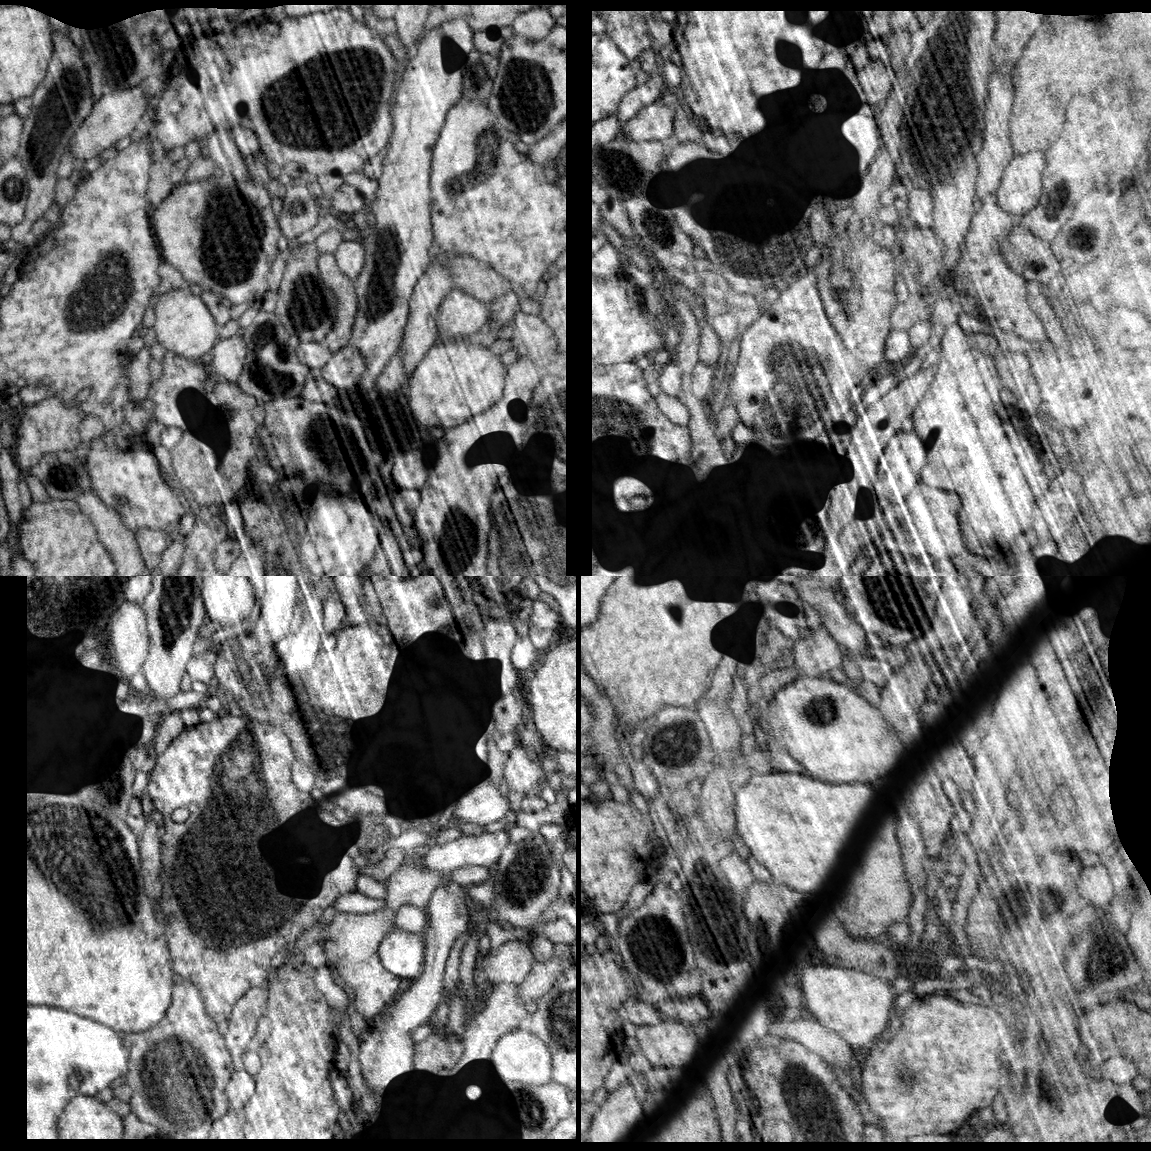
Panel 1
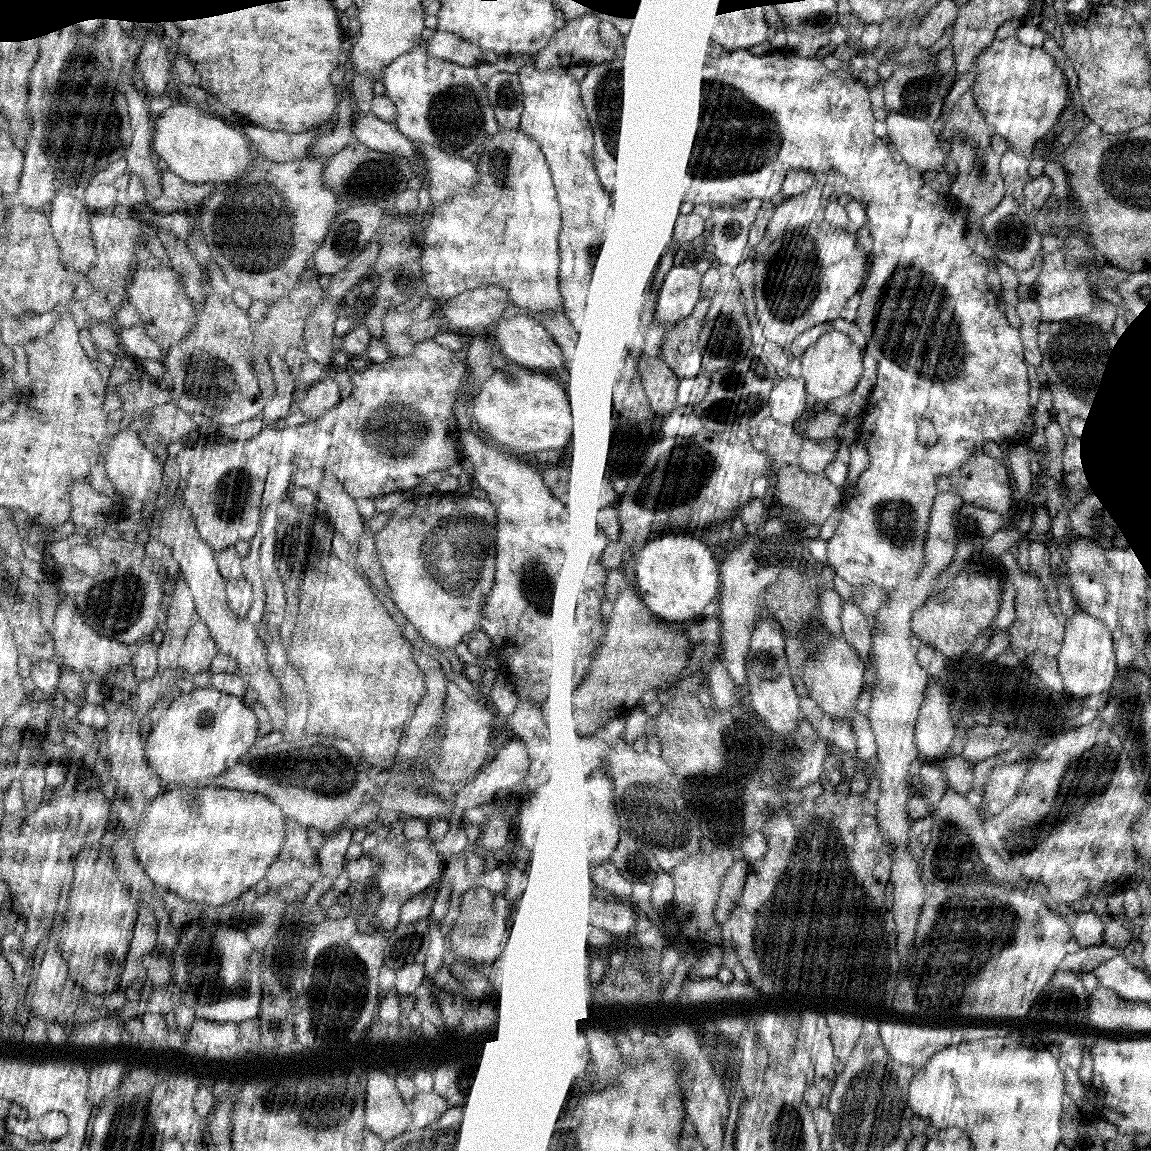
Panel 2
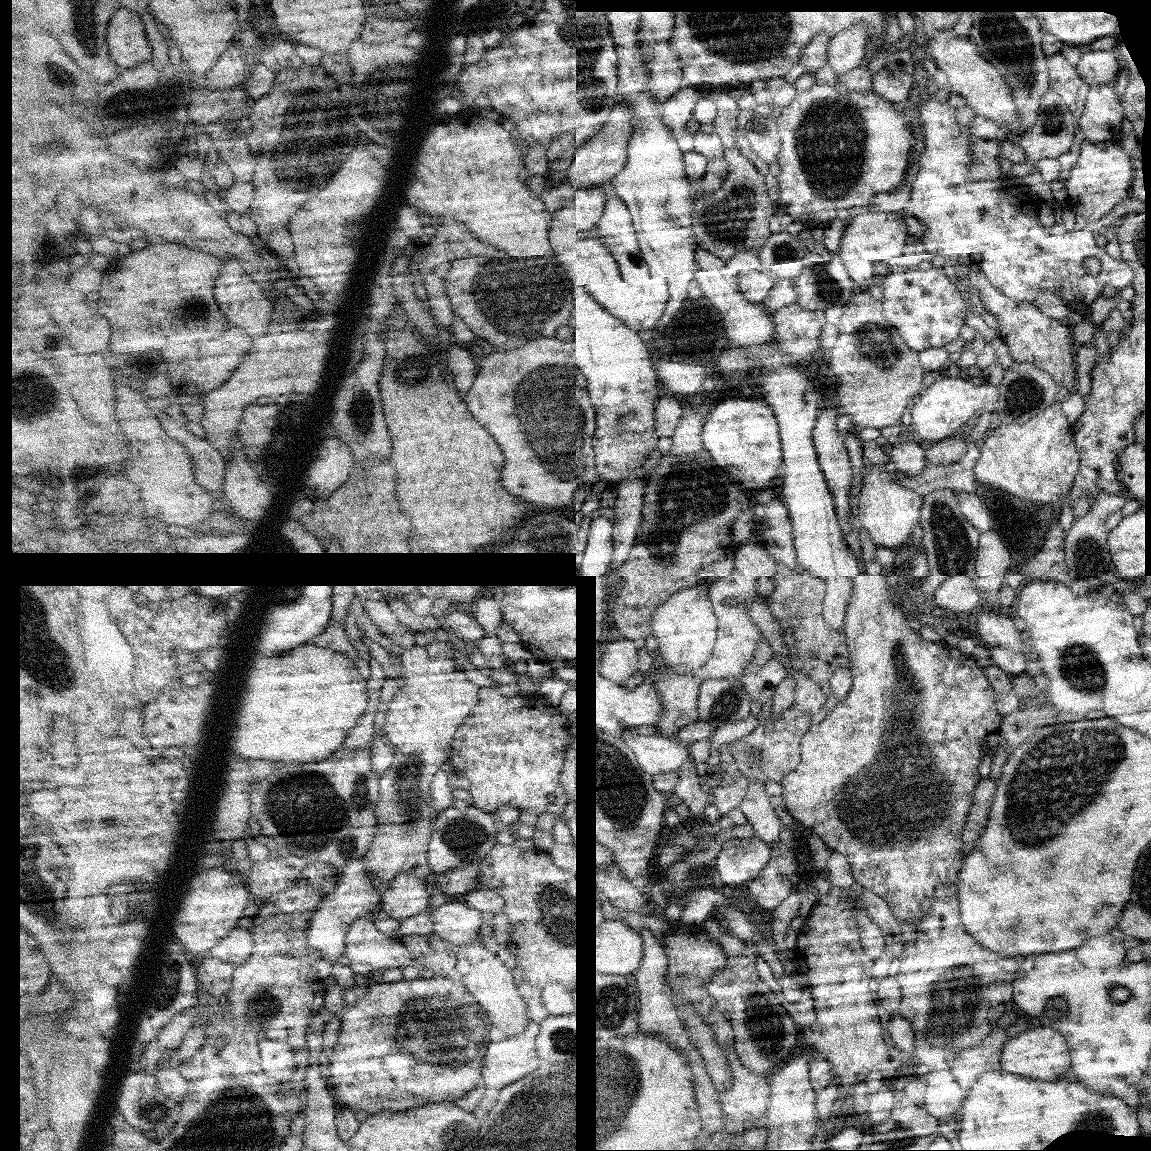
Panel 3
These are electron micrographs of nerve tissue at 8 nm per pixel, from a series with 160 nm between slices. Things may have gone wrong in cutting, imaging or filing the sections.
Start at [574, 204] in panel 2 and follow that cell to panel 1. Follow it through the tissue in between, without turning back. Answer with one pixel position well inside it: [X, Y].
[396, 249]

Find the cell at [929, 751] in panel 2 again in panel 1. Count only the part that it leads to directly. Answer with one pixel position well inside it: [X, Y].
[129, 627]

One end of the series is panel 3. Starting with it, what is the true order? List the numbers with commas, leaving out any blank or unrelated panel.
3, 1, 2

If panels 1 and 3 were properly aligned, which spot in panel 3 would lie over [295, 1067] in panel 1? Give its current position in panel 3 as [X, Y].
[840, 984]

